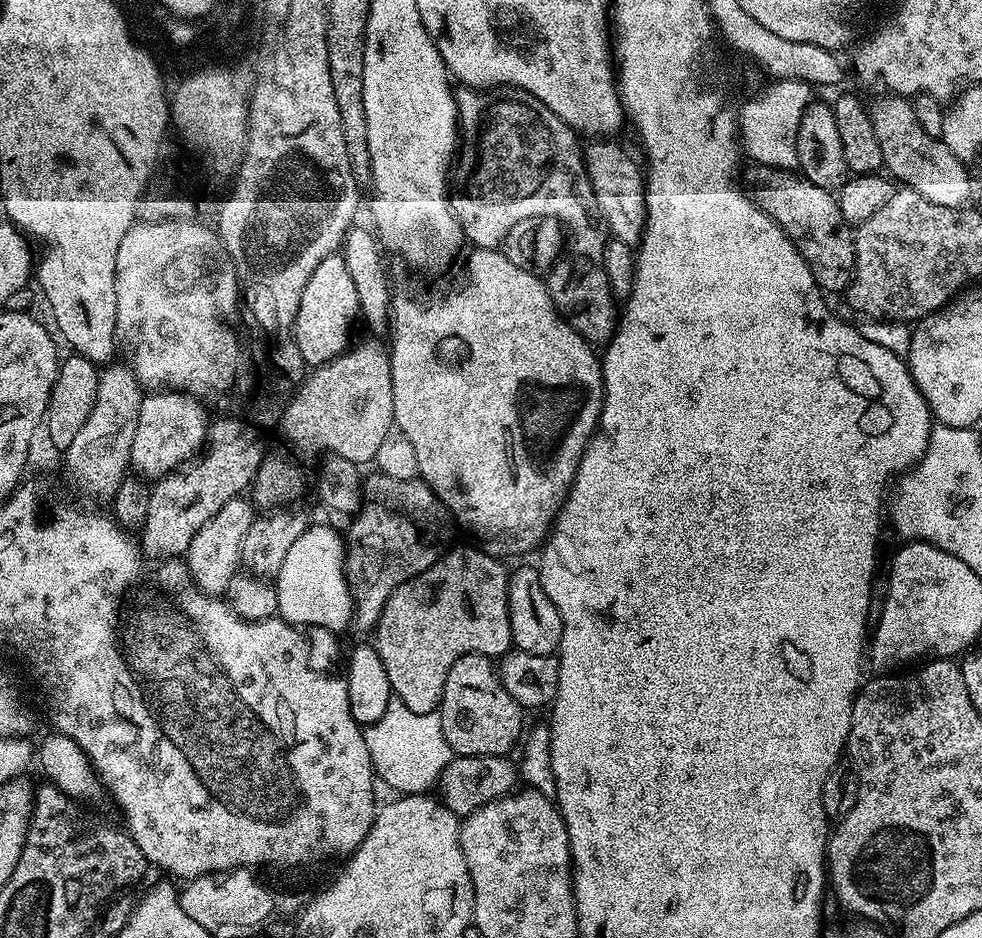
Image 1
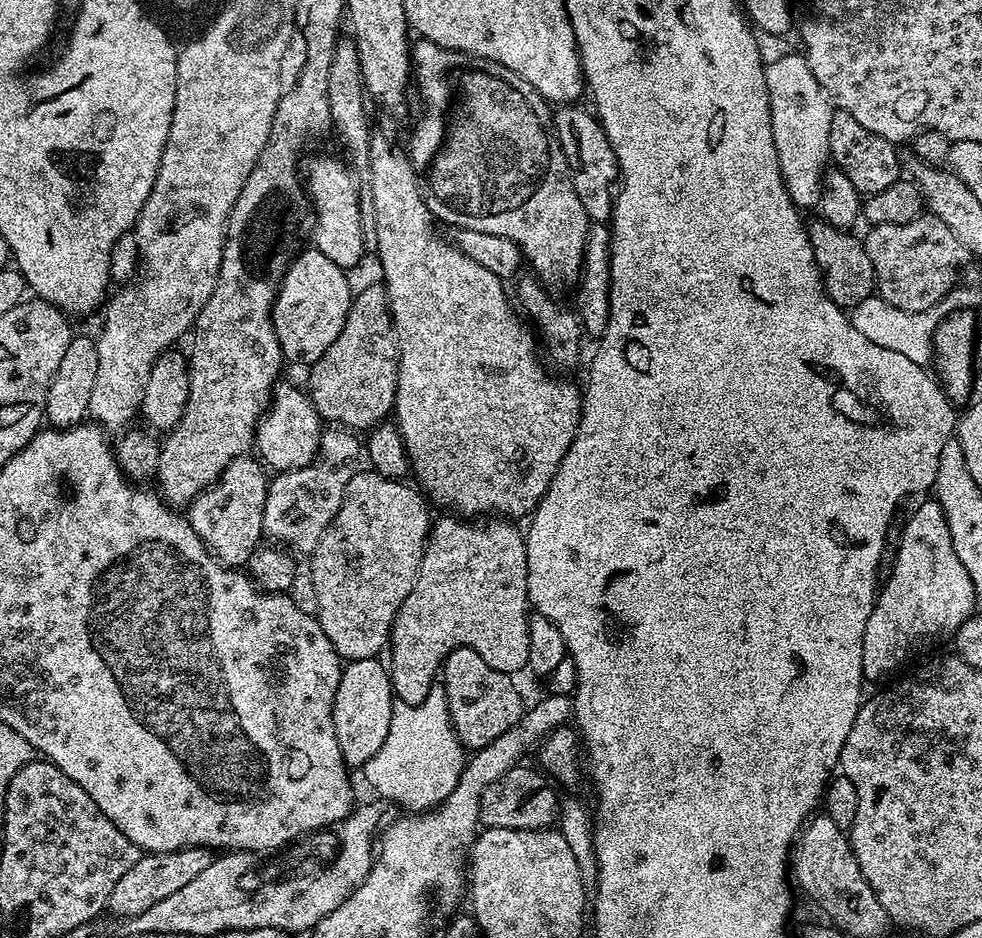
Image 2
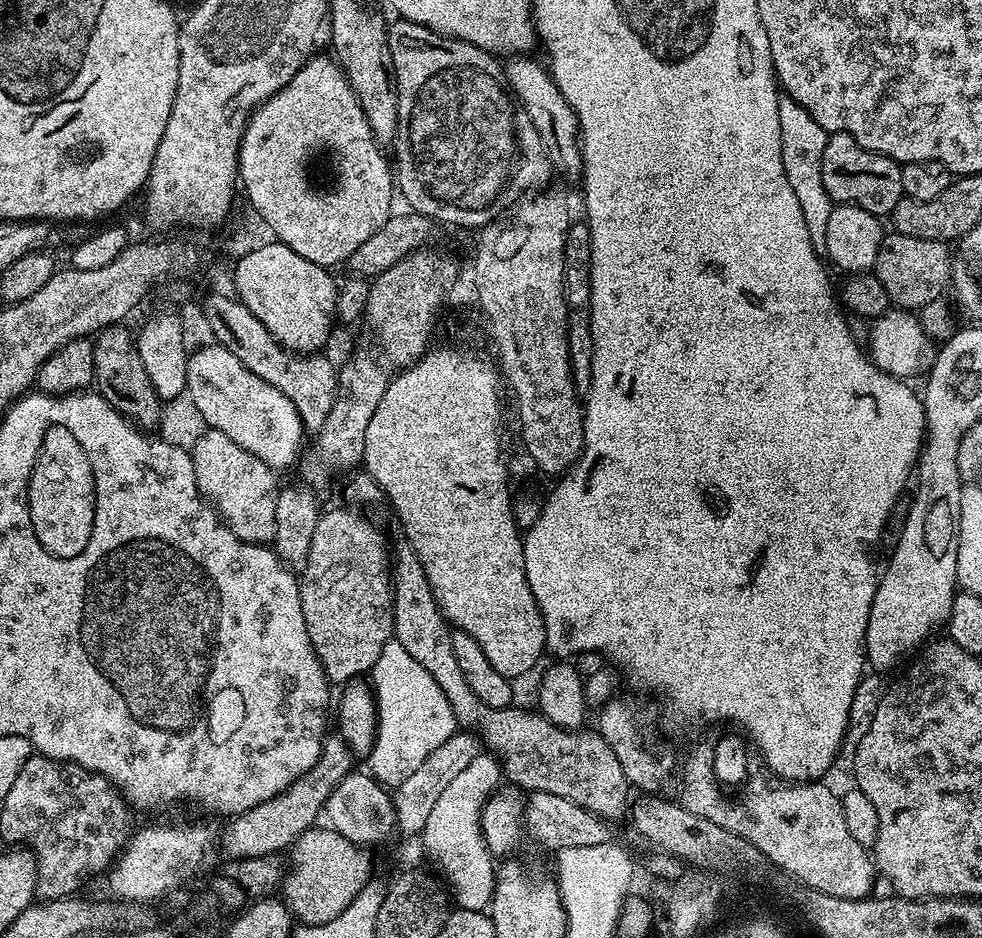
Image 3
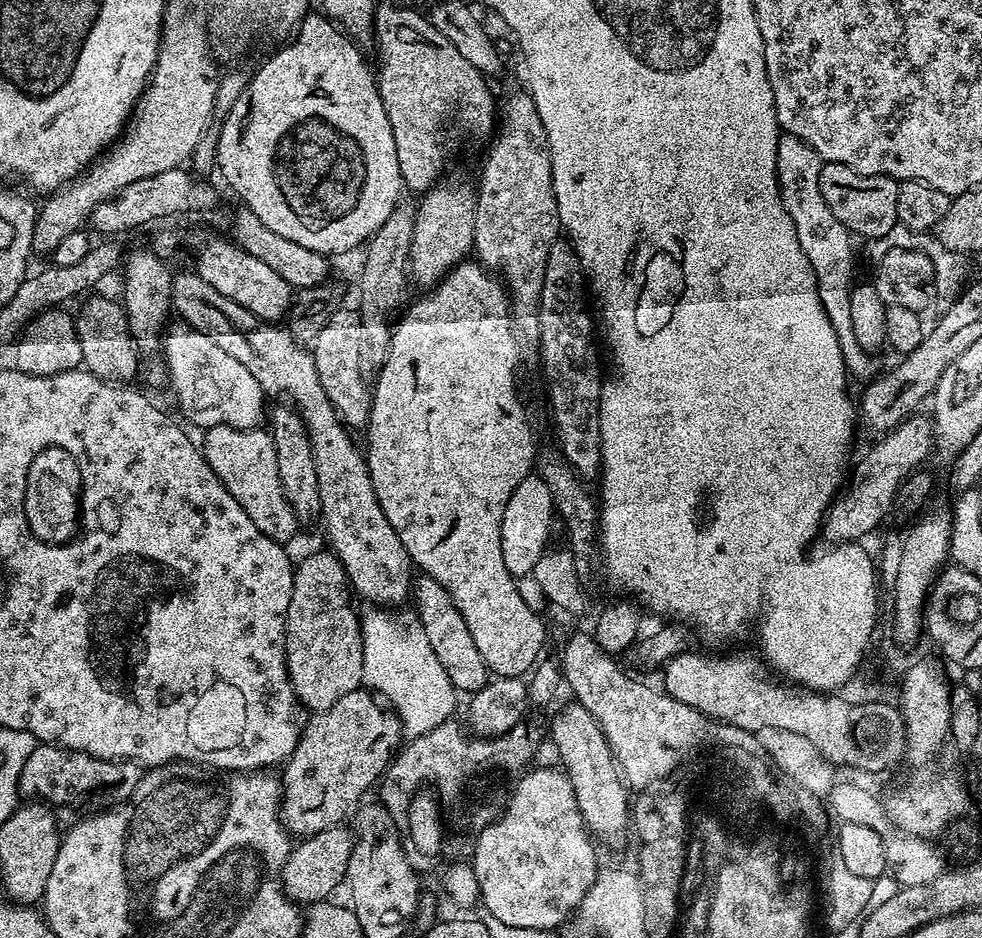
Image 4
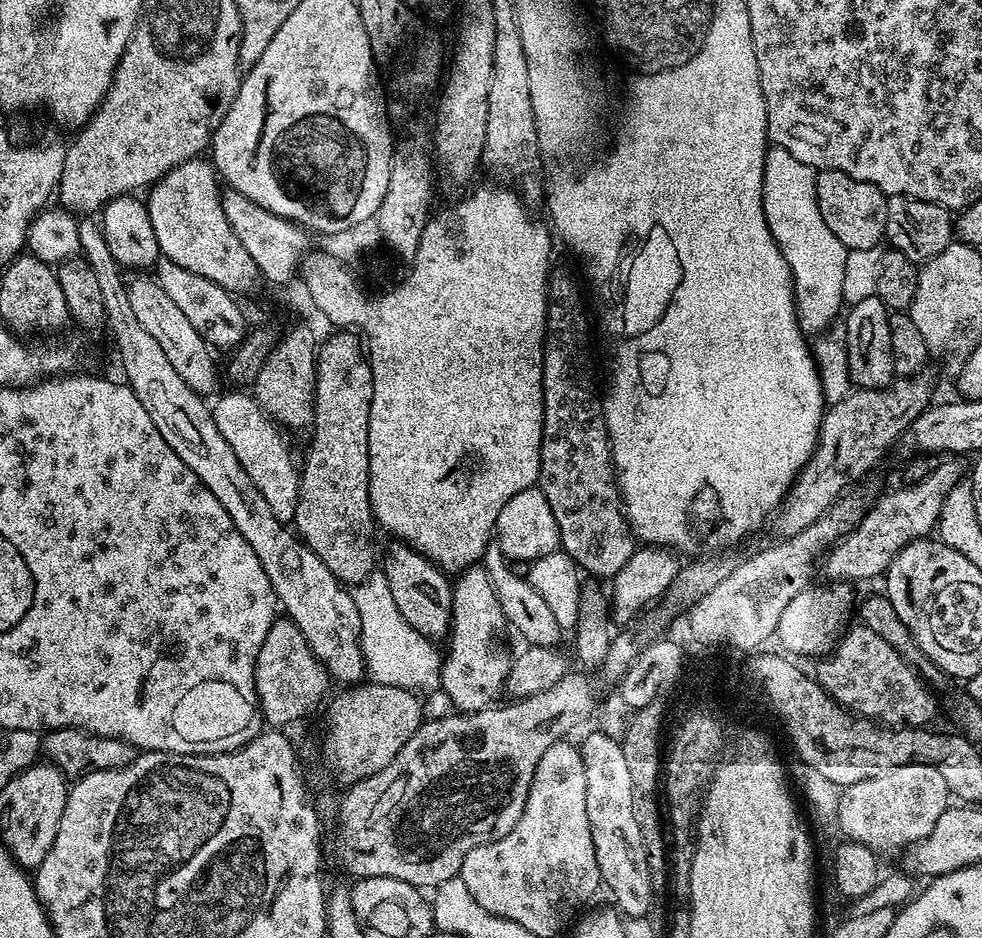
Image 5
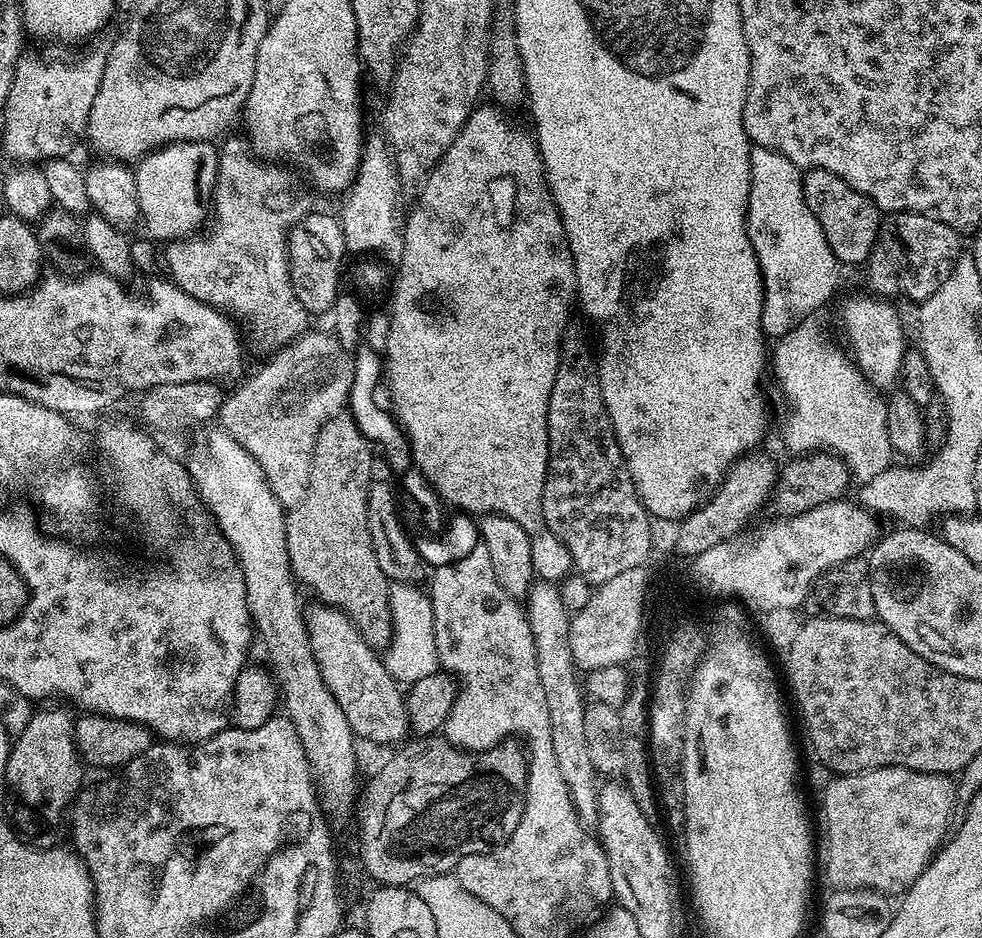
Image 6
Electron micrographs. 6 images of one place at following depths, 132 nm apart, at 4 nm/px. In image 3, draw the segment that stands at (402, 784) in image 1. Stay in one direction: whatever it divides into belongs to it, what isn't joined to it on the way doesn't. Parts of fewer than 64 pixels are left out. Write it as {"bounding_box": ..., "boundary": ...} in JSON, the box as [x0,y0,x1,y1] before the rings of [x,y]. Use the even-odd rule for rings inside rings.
{"bounding_box":[366,638,458,786],"boundary":[[[395,638],[388,640],[386,646],[382,646],[382,654],[378,654],[378,662],[374,662],[370,673],[370,687],[376,697],[376,741],[366,757],[369,768],[367,771],[371,779],[377,780],[379,784],[397,786],[405,782],[406,778],[438,749],[438,746],[456,734],[458,725],[446,695],[433,675],[421,663],[410,658],[405,647]]]}

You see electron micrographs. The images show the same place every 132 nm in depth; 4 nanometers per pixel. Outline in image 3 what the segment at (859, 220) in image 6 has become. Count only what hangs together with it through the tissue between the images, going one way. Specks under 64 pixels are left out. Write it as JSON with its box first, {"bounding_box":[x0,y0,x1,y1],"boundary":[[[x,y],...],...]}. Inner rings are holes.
{"bounding_box":[822,132,905,218],"boundary":[[[845,132],[831,133],[826,142],[826,150],[822,150],[822,184],[826,186],[826,194],[830,194],[836,204],[853,204],[881,218],[887,217],[898,206],[898,202],[905,199],[901,165],[888,156],[866,150],[853,136]]]}

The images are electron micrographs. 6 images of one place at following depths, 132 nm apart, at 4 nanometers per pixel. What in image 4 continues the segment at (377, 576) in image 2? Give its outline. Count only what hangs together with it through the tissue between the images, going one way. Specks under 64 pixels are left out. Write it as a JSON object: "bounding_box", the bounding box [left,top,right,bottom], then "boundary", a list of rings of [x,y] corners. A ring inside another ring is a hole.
{"bounding_box":[284,551,363,713],"boundary":[[[331,551],[312,552],[295,565],[292,573],[292,597],[288,617],[284,619],[284,665],[288,667],[288,683],[296,693],[297,701],[308,707],[309,713],[330,710],[338,698],[357,691],[363,685],[362,634],[357,609],[352,609],[350,585],[343,565]]]}

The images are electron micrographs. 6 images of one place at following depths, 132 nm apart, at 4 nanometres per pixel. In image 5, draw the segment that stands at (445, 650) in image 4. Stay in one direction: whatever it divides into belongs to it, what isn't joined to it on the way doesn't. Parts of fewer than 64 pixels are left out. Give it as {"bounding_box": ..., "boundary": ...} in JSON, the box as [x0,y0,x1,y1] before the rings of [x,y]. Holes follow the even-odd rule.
{"bounding_box":[383,542,452,642],"boundary":[[[403,542],[393,543],[388,553],[383,553],[383,579],[387,580],[394,602],[406,622],[418,630],[427,640],[440,642],[444,635],[452,632],[452,590],[449,577],[416,548]]]}

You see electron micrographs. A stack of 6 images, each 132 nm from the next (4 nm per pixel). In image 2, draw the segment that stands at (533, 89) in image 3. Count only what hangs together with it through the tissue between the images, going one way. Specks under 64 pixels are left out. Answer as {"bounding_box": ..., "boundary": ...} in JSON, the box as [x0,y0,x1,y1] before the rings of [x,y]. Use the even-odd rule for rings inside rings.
{"bounding_box":[552,104,620,222],"boundary":[[[576,104],[557,107],[552,118],[552,131],[556,133],[556,141],[565,154],[569,178],[589,219],[592,222],[607,221],[612,215],[614,185],[619,181],[620,167],[599,119],[589,109],[588,113],[580,107]]]}

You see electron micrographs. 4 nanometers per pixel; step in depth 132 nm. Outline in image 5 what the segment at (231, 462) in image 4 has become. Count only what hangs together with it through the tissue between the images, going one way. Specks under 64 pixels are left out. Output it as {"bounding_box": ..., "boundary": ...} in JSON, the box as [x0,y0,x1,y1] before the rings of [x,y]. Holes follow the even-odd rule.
{"bounding_box":[211,390,301,522],"boundary":[[[232,390],[221,398],[217,404],[211,405],[212,417],[222,430],[222,438],[230,442],[234,454],[238,454],[238,462],[246,474],[258,486],[262,498],[270,506],[274,518],[282,522],[288,522],[296,515],[296,504],[300,501],[300,477],[301,473],[292,465],[292,452],[284,441],[281,425],[277,424],[263,408],[260,407],[255,396],[245,394],[243,391]]]}

